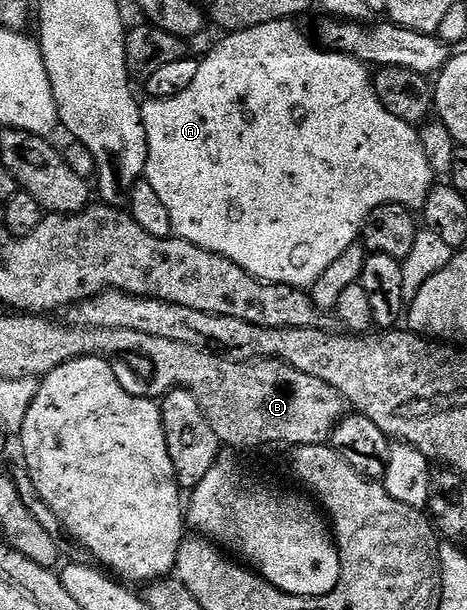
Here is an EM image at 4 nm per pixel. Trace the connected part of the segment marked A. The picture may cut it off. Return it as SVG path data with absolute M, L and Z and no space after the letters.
M291 18L274 20L256 28L246 28L243 32L233 32L224 35L222 37L224 40L207 57L202 57L199 60L197 78L193 78L191 85L185 90L181 90L181 94L177 94L173 98L165 98L164 100L147 98L142 101L141 107L143 110L143 125L147 135L147 170L145 178L149 182L149 186L153 186L155 193L161 197L161 203L164 204L165 210L169 210L169 222L173 222L174 235L180 240L187 240L193 246L201 246L213 254L221 254L225 258L229 258L229 262L241 266L241 270L245 270L250 276L256 276L259 280L265 280L269 284L288 284L294 288L307 290L310 289L312 284L317 282L317 278L321 278L321 274L325 274L325 270L329 270L329 266L333 266L333 262L337 262L337 257L342 252L349 250L349 246L360 239L365 218L369 218L369 214L373 214L373 210L377 210L377 206L382 204L404 204L404 206L412 210L422 209L423 203L427 201L427 196L431 193L433 187L433 173L429 166L429 158L419 141L418 131L412 125L401 122L401 118L393 118L393 114L389 114L389 110L385 110L385 106L381 106L381 102L375 93L373 76L369 71L368 65L361 63L354 56L346 56L343 52L329 52L326 48L313 42L313 40L311 44L310 38L295 24L298 23Z

